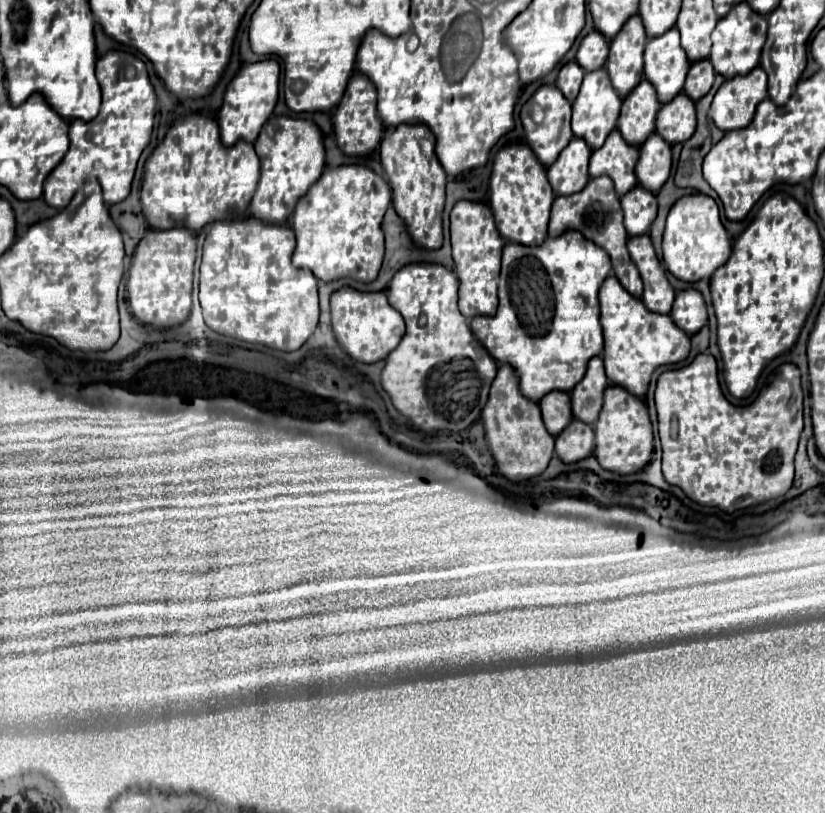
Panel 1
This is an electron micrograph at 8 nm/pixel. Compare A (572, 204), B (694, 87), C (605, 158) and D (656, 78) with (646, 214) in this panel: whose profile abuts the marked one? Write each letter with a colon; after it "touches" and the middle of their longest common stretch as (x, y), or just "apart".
A: touches (622, 217)
B: apart
C: touches (628, 191)
D: apart

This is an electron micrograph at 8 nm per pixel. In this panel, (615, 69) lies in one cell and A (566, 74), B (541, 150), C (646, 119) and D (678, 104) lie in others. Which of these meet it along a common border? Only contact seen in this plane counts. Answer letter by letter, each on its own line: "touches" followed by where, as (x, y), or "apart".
A: apart
B: apart
C: touches (633, 88)
D: apart

